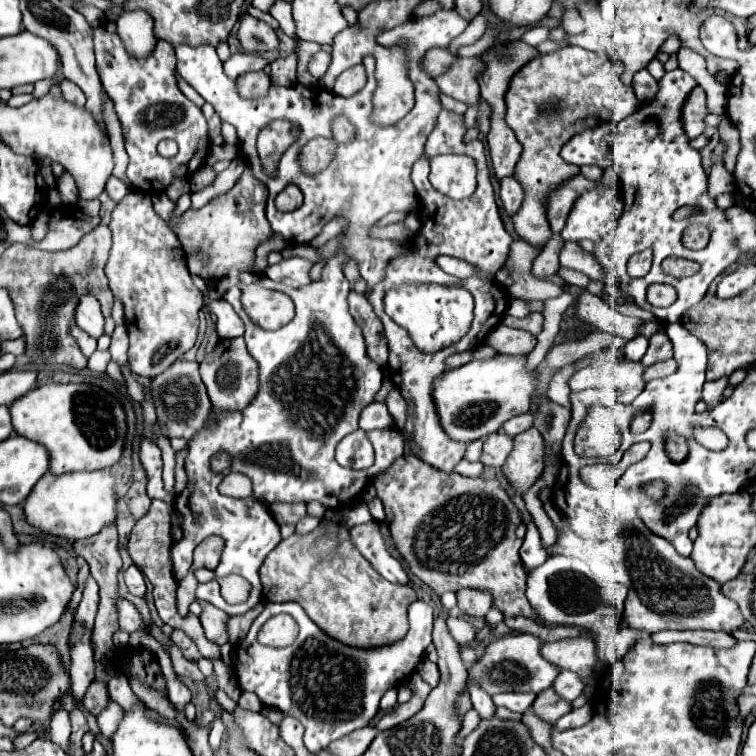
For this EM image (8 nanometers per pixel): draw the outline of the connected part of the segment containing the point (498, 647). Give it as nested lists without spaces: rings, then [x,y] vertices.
[[[532,633],[500,637],[486,647],[484,657],[474,663],[468,673],[472,673],[472,677],[488,691],[488,695],[502,691],[540,693],[544,689],[554,687],[554,681],[560,673],[560,669],[556,665],[550,665],[550,661],[542,655],[542,645],[544,643],[538,637],[532,637]]]

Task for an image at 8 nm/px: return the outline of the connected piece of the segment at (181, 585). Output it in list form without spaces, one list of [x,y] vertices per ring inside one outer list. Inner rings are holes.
[[[190,569],[190,573],[178,581],[178,611],[182,615],[188,615],[188,605],[192,601],[196,601],[194,591],[196,591],[196,579],[194,579],[194,569]]]

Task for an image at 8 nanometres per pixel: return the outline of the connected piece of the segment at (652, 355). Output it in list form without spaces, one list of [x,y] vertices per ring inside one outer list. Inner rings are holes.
[[[658,331],[656,335],[650,337],[650,345],[648,345],[646,355],[642,357],[642,363],[646,367],[650,367],[650,365],[654,365],[658,361],[666,361],[670,357],[672,357],[672,343],[664,331]]]

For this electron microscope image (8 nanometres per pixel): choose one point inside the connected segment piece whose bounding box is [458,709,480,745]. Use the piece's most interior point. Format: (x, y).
(471, 719)

